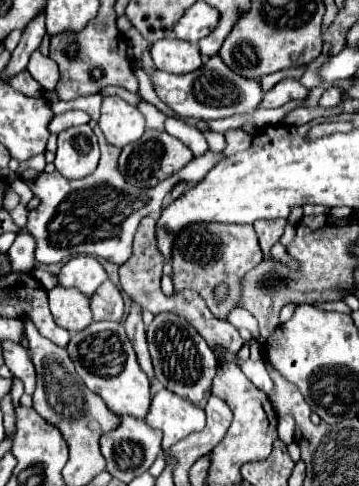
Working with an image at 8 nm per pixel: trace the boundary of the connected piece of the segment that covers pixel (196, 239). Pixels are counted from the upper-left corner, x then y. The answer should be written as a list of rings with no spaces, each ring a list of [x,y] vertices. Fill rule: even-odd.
[[[198,224],[198,228],[188,228],[186,232],[182,232],[182,236],[178,236],[178,244],[174,244],[174,288],[192,288],[200,292],[212,314],[218,318],[226,318],[226,314],[238,302],[240,278],[248,270],[252,270],[262,258],[264,254],[258,246],[256,232],[250,224]],[[218,284],[228,286],[228,296],[224,302],[214,300],[214,290]]]

